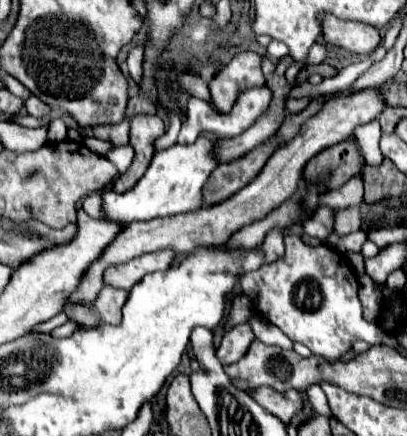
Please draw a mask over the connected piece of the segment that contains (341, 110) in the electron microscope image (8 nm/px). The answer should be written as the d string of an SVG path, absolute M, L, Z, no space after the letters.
M364 89L364 91L352 93L352 95L342 95L342 97L334 95L334 99L330 97L330 101L326 101L326 105L322 105L322 109L314 117L310 117L306 123L302 123L298 135L292 141L288 141L278 151L274 151L274 155L266 161L266 165L256 175L256 179L252 183L248 183L246 187L242 187L240 191L236 191L226 201L222 201L218 205L202 207L202 209L192 211L192 213L182 213L182 215L160 217L160 219L138 221L138 223L126 225L120 231L120 235L106 247L102 257L98 261L94 261L94 265L90 265L78 293L74 293L70 297L70 303L92 305L98 291L104 285L102 283L102 273L104 273L104 269L108 265L126 263L126 261L130 261L134 257L144 255L144 253L154 253L154 251L162 251L162 249L172 249L172 251L178 251L182 255L188 255L190 251L196 251L200 247L220 247L220 245L224 245L236 231L264 219L272 209L276 209L286 199L290 199L298 191L298 185L302 181L302 171L304 171L306 163L314 155L318 155L318 151L326 149L326 147L330 147L334 143L346 141L348 135L352 135L358 125L364 125L364 123L376 119L378 113L384 107L386 105L380 99L376 89Z

